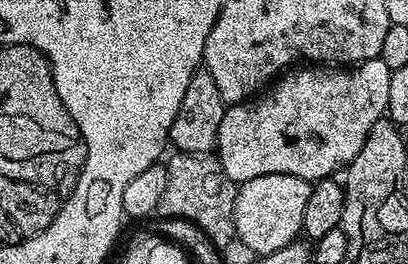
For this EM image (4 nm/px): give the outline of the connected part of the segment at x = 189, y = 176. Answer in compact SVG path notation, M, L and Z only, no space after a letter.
M216 154L171 155L167 159L167 190L163 193L163 201L159 201L156 214L166 215L169 219L186 219L187 222L194 223L214 243L214 248L225 247L232 239L237 238L233 214L238 184L233 183L227 173L223 173L223 165Z

